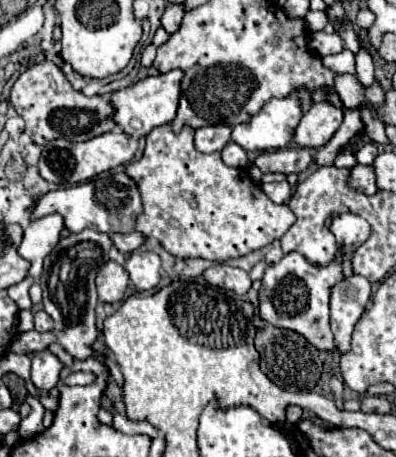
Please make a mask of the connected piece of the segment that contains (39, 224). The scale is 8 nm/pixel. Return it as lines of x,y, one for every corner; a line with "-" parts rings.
49,214
43,218
33,220
27,230
23,232
23,242
19,246
19,254
31,262
29,276
39,278
43,270
43,258
57,246
61,240
65,224
59,214

